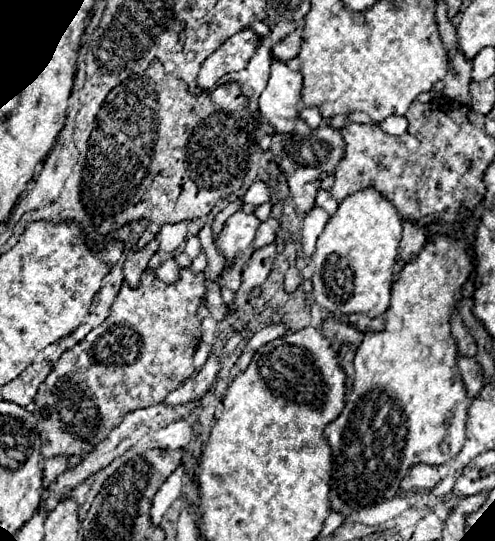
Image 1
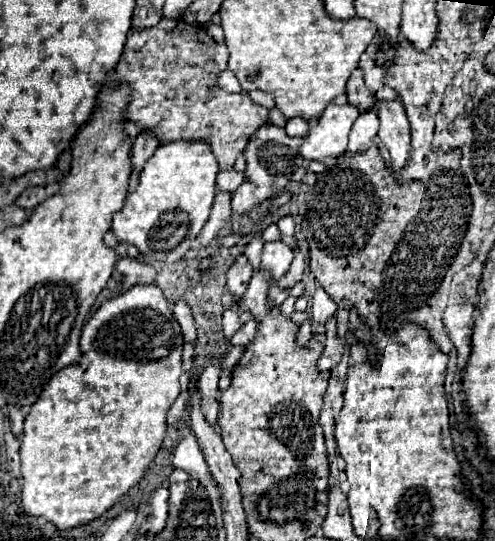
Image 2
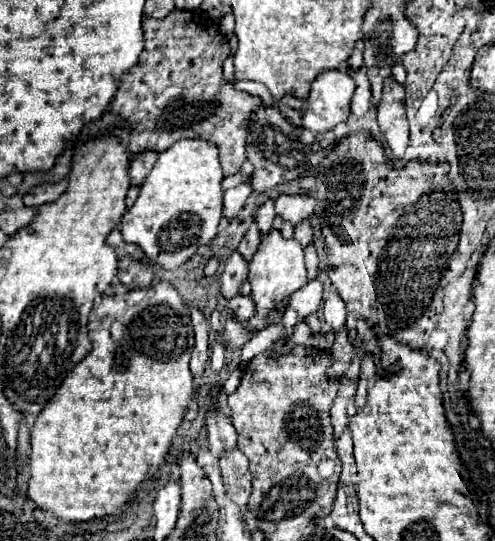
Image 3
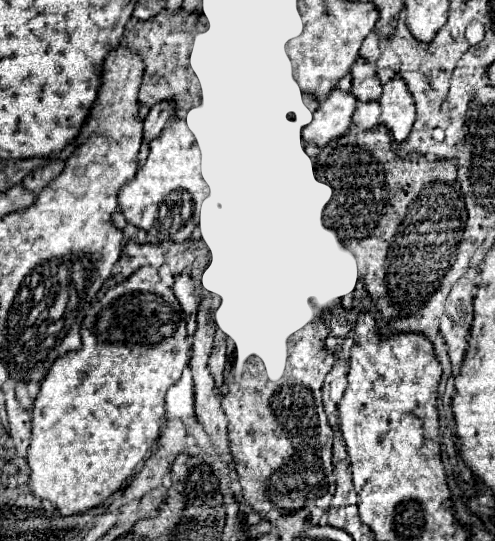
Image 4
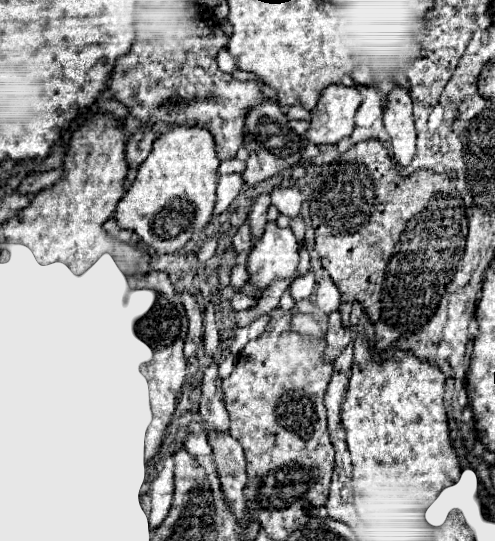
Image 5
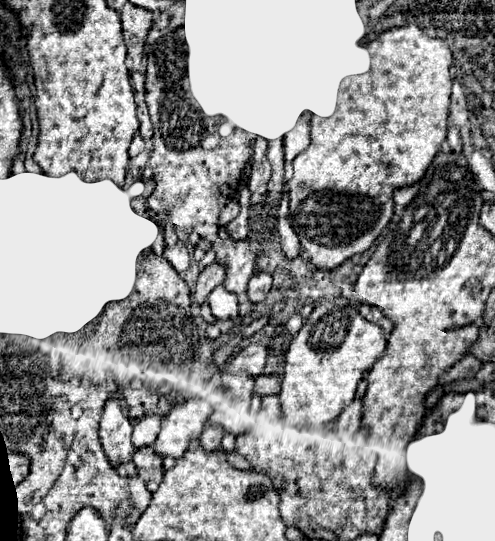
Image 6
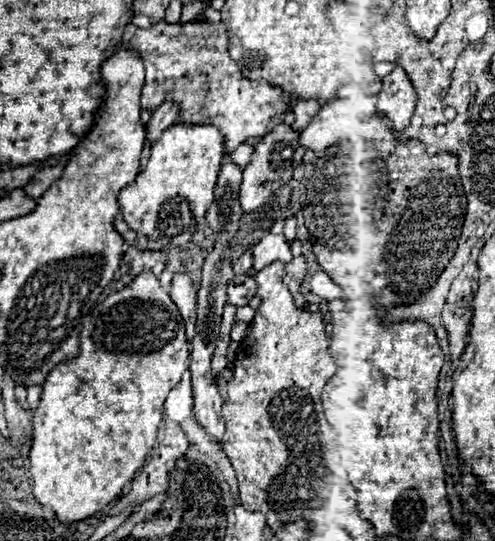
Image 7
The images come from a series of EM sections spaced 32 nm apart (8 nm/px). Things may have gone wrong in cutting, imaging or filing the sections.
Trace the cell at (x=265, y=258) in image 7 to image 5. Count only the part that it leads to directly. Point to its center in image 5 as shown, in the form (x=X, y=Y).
(x=274, y=255)

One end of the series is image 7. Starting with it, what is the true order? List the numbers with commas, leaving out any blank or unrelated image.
7, 4, 6, 2, 1, 5, 3

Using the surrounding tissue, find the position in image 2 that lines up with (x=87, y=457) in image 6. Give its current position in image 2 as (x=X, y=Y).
(x=422, y=103)

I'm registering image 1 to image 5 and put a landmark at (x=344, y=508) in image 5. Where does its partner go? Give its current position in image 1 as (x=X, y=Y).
(x=19, y=388)

